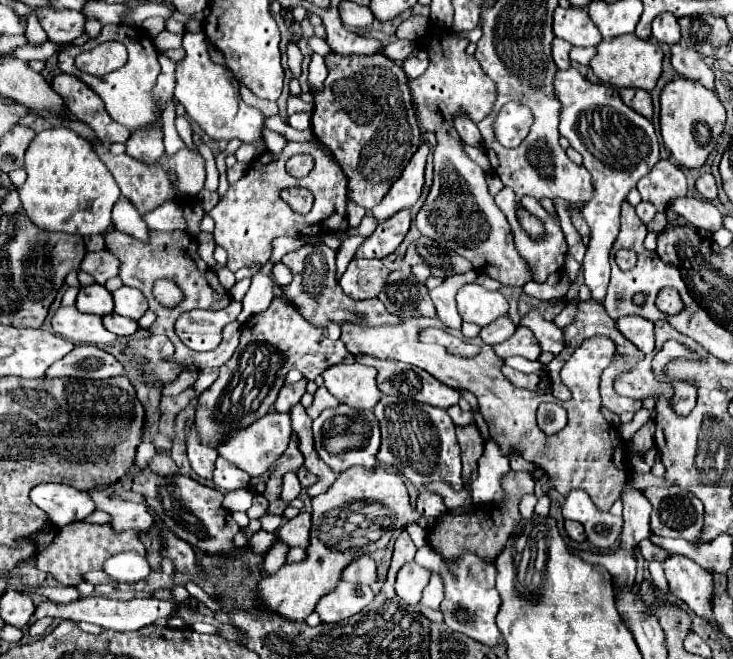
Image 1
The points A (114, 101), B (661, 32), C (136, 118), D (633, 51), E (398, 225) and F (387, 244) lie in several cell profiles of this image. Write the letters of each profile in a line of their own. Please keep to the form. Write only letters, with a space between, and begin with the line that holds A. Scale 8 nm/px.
A C
B
D
E F

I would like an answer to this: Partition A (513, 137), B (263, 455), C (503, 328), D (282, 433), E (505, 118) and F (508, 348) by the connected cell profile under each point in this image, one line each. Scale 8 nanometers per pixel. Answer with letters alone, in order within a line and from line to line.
A E
B D
C
F

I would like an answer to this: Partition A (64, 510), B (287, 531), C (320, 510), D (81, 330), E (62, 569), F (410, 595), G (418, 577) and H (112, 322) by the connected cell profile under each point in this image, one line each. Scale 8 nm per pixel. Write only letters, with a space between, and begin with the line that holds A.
A
B
C
D
E
F G
H

